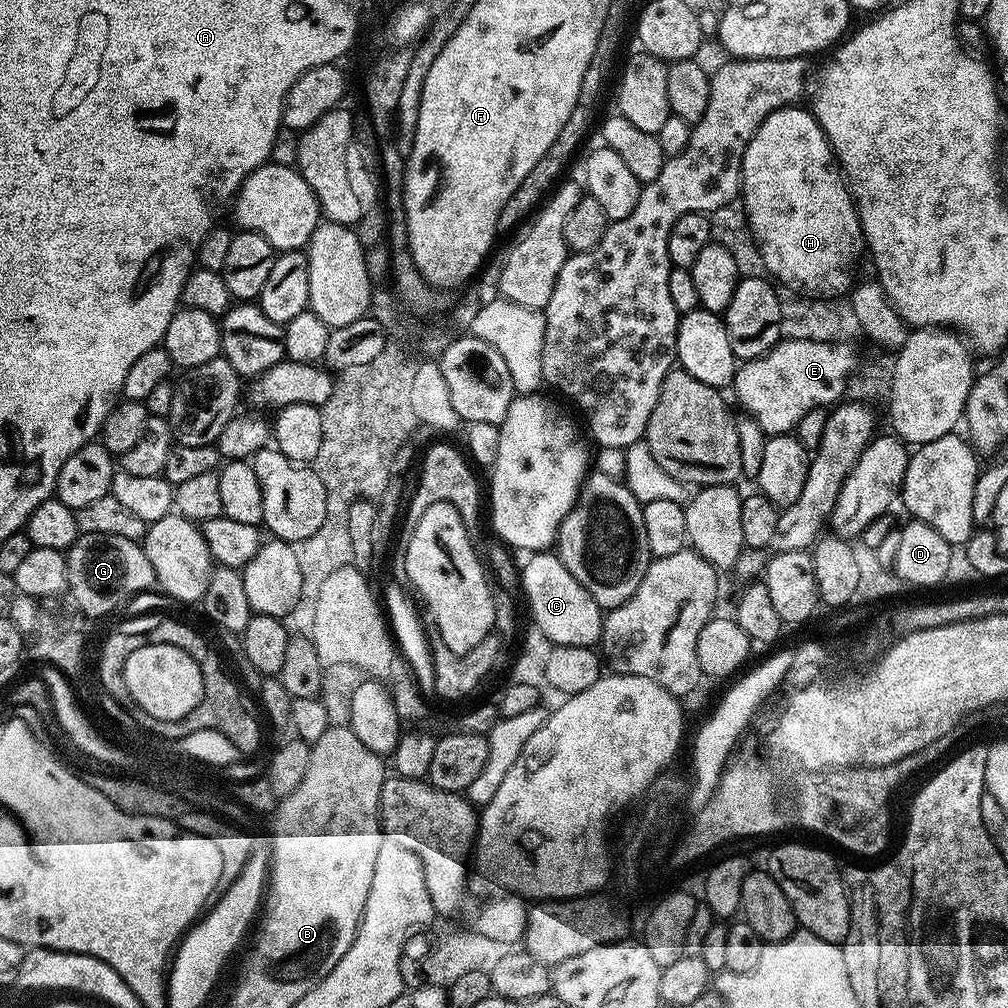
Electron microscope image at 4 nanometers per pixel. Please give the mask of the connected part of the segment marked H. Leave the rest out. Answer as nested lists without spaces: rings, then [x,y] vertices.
[[[789,106],[779,108],[777,112],[771,112],[758,126],[758,130],[752,135],[752,140],[746,146],[746,154],[742,162],[742,174],[740,175],[742,189],[742,207],[748,216],[748,224],[752,227],[752,237],[764,259],[764,272],[773,281],[779,282],[783,287],[792,291],[803,293],[809,297],[840,298],[853,287],[852,275],[856,272],[856,263],[860,260],[860,248],[865,247],[864,231],[860,228],[860,215],[856,212],[856,206],[852,199],[852,193],[836,163],[836,157],[832,154],[832,148],[828,145],[828,139],[824,137],[824,131],[811,111],[804,106]]]

